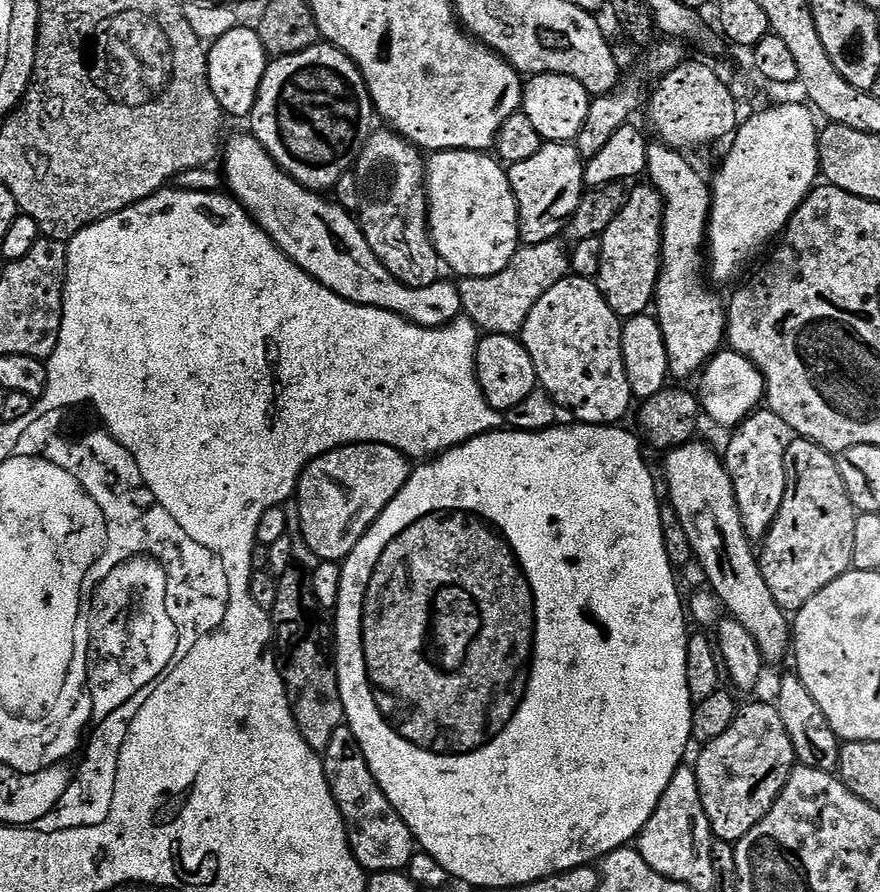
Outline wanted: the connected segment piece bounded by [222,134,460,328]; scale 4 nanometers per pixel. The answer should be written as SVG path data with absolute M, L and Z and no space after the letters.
M255 135L232 136L229 140L227 137L222 148L222 160L223 156L222 180L232 199L248 212L252 221L285 252L289 260L293 260L299 268L306 270L306 274L322 282L322 286L334 290L334 294L355 304L381 308L398 314L402 319L410 324L418 325L419 328L443 328L444 325L451 324L457 319L460 300L455 283L447 284L447 279L441 278L430 286L411 288L398 278L394 278L394 274L390 274L390 270L382 266L374 250L370 250L370 242L366 242L357 217L353 213L351 216L339 203L331 199L324 200L328 198L321 193L313 192L310 188L303 188L293 176L288 175L276 165L274 158L260 145Z

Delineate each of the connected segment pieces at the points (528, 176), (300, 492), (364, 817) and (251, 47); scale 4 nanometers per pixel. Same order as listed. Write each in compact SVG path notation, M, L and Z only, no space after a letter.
M544 142L541 143L538 154L534 158L526 158L526 162L518 162L507 169L508 181L516 199L516 209L520 215L520 235L528 238L556 238L561 235L565 221L571 218L579 204L580 197L584 195L584 165L575 143L572 142Z
M346 444L322 454L304 467L296 484L294 504L300 507L300 532L317 561L344 561L355 544L414 471L409 457L385 444Z
M343 724L334 730L330 744L322 754L322 759L326 780L331 786L336 805L347 826L348 836L364 836L364 832L368 832L368 828L376 828L376 832L380 832L380 820L399 820L401 818L394 810L393 804L385 798L371 774L348 725Z
M238 24L222 37L211 43L208 53L208 81L211 92L218 99L219 106L229 117L244 119L252 113L260 92L261 80L265 76L268 55L261 44L257 29Z

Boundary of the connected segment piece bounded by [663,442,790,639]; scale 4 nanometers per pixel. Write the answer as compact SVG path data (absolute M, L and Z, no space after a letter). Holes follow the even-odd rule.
M696 443L680 444L663 457L664 480L668 483L672 508L680 519L680 528L712 583L711 591L731 619L743 624L752 622L750 627L755 639L774 634L778 629L784 630L787 624L789 627L789 617L778 606L778 602L771 600L770 586L766 586L766 578L762 578L753 541L744 533L734 486L730 482L730 474L724 469L721 453ZM767 607L772 611L769 620ZM752 620L757 621L754 623Z

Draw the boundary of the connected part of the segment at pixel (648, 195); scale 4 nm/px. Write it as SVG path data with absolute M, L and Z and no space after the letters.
M645 182L641 188L627 193L624 204L610 226L600 236L600 270L603 273L599 281L600 293L611 297L612 292L620 292L624 284L632 280L628 272L641 272L646 297L656 293L655 282L660 272L660 244L663 242L664 200L651 183Z

